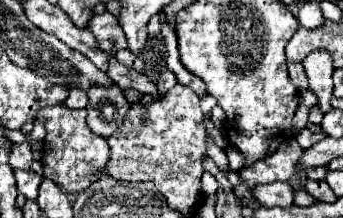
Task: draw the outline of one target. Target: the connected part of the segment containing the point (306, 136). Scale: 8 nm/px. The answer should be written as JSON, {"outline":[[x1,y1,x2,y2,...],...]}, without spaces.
{"outline":[[303,128,301,132,299,132,299,136,297,136,297,142,303,146,303,150,307,150,311,144,315,144,315,142,319,142,321,138,325,136,325,132,321,130,319,134,313,134,311,130,307,130,307,128]]}

